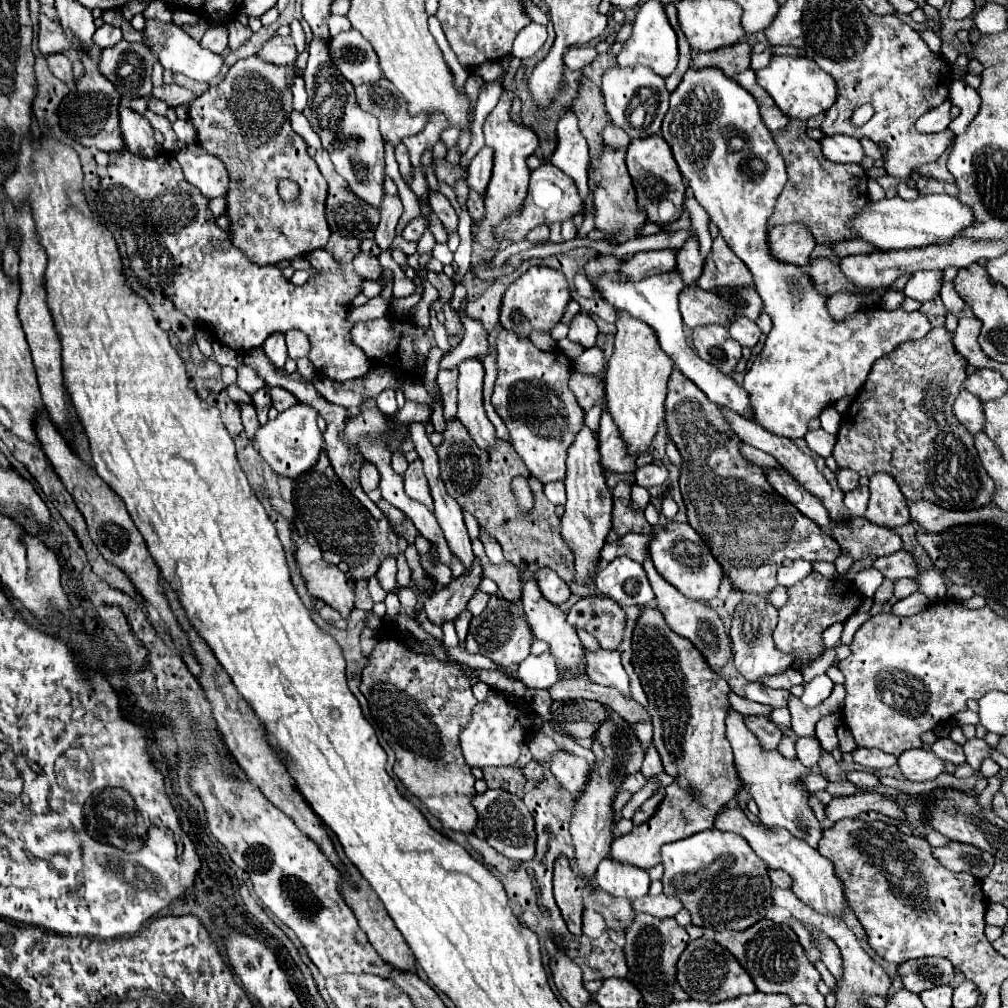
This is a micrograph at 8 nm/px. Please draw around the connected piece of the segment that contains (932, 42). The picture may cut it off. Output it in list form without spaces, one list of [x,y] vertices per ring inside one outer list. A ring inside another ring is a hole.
[[[923,30],[923,32],[921,32],[921,38],[929,44],[929,48],[931,48],[935,54],[941,54],[941,38],[939,38],[935,32]]]

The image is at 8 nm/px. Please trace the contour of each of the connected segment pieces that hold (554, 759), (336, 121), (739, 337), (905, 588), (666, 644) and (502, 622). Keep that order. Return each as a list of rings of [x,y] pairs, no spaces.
[[[555,752],[551,756],[549,768],[553,776],[559,780],[559,784],[571,794],[583,788],[583,776],[587,774],[587,760],[579,756],[571,756],[567,752]]]
[[[321,40],[311,42],[309,46],[309,62],[305,68],[305,86],[307,86],[307,106],[303,110],[305,118],[311,122],[311,128],[319,134],[323,148],[329,152],[331,162],[339,176],[343,176],[355,196],[373,208],[381,208],[381,200],[385,196],[383,180],[385,180],[385,142],[379,134],[379,124],[375,116],[363,112],[355,100],[353,86],[339,76],[337,68],[331,64],[327,44]]]
[[[743,316],[737,318],[735,324],[727,326],[727,332],[729,332],[729,336],[731,336],[733,340],[737,340],[741,346],[747,346],[747,348],[753,348],[753,346],[757,344],[759,336],[761,336],[759,326],[757,326],[753,320],[743,318]]]
[[[897,580],[893,584],[893,596],[897,596],[899,600],[911,596],[913,592],[915,592],[915,582],[913,580]]]
[[[645,606],[643,614],[637,622],[635,634],[633,634],[633,668],[641,680],[641,686],[647,694],[649,706],[647,712],[651,714],[653,720],[653,746],[657,748],[663,768],[669,776],[673,776],[673,784],[665,788],[665,800],[659,804],[655,814],[643,822],[641,826],[635,826],[629,834],[623,834],[613,840],[609,858],[621,864],[631,864],[641,870],[649,870],[661,862],[659,848],[667,842],[677,842],[681,838],[687,838],[691,834],[703,832],[713,828],[713,822],[719,812],[731,800],[737,798],[739,790],[743,788],[743,782],[739,778],[739,772],[735,768],[735,758],[731,752],[731,744],[725,736],[725,720],[727,720],[727,710],[731,710],[729,704],[729,684],[715,672],[711,666],[705,662],[705,658],[697,652],[697,648],[677,636],[665,622],[663,614],[657,608]]]
[[[493,594],[487,608],[479,616],[473,616],[465,640],[465,648],[469,654],[483,654],[499,666],[513,666],[513,664],[521,664],[529,656],[531,640],[533,636],[531,630],[527,628],[527,622],[523,620],[521,602],[507,602],[497,594]]]

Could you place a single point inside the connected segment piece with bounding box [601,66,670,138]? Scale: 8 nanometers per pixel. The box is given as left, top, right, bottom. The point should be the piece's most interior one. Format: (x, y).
(620, 85)

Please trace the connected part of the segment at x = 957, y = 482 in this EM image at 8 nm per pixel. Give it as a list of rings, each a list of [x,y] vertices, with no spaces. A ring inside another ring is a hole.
[[[933,328],[925,338],[903,342],[891,354],[879,358],[865,386],[857,392],[853,402],[843,414],[841,430],[837,434],[837,444],[833,448],[833,458],[839,468],[855,470],[859,476],[871,476],[873,472],[887,472],[895,478],[905,498],[929,500],[951,510],[973,510],[983,508],[991,502],[993,480],[987,476],[985,468],[979,464],[979,456],[973,446],[971,432],[957,422],[951,412],[951,404],[967,378],[967,360],[955,352],[953,334],[945,328]]]

